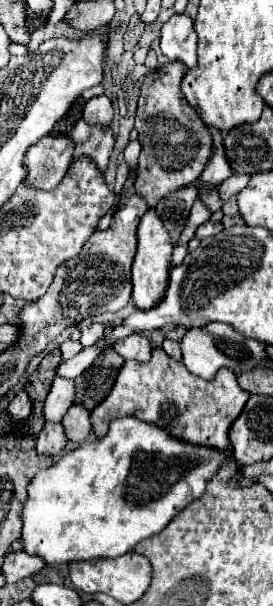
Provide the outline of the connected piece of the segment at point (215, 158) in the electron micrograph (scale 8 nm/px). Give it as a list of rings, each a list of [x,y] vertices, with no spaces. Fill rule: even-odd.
[[[211,128],[211,134],[213,134],[213,156],[211,156],[209,164],[207,164],[207,168],[203,170],[201,180],[205,180],[209,186],[219,186],[225,178],[231,176],[231,168],[229,168],[227,158],[225,158],[221,132]]]

